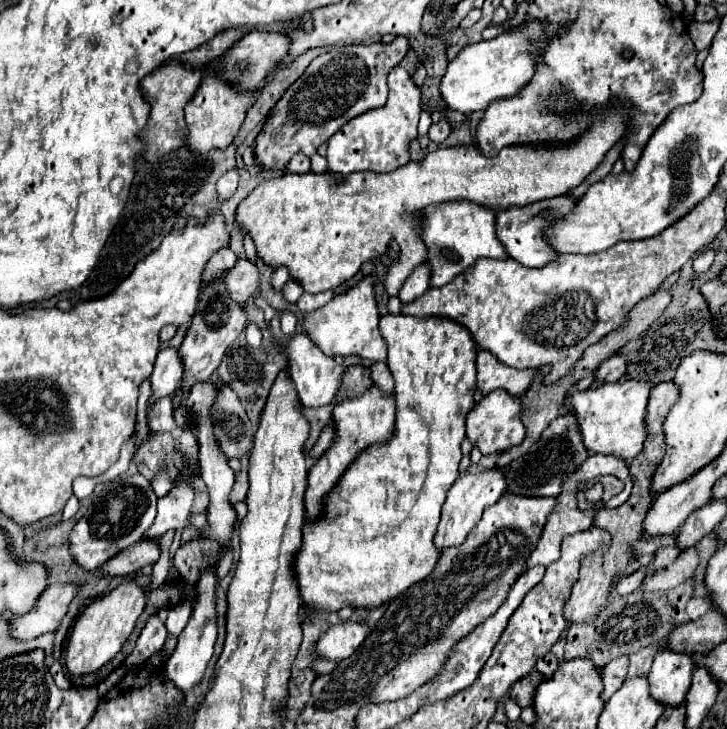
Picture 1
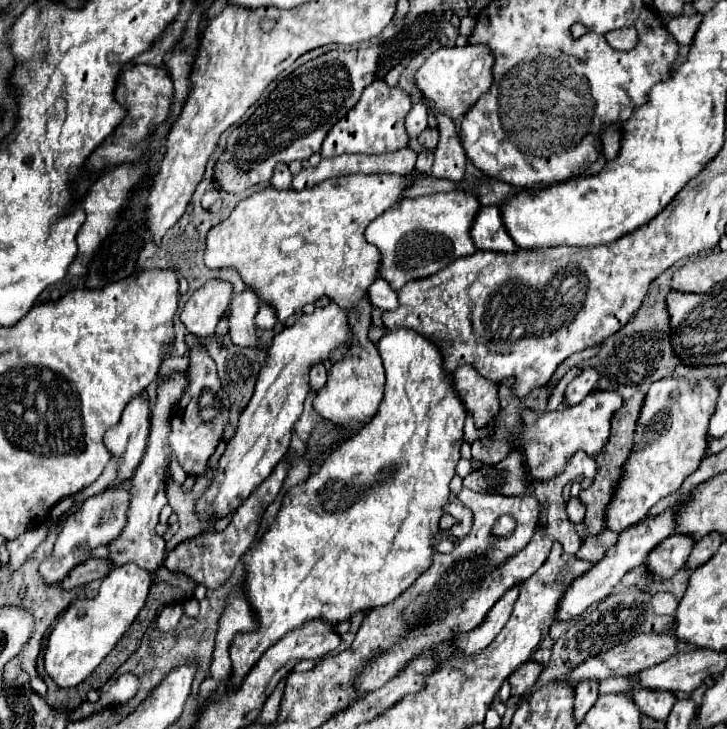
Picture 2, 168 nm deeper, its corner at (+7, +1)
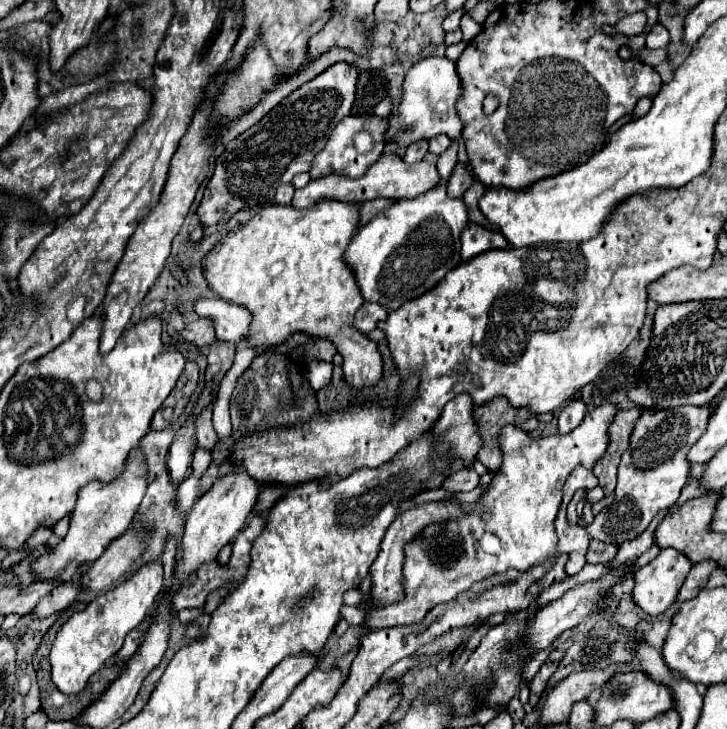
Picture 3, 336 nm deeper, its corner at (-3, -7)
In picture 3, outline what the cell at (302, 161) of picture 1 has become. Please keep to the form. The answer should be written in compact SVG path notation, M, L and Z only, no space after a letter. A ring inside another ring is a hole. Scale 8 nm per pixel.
M282 185L282 187L276 191L276 195L274 195L274 203L276 203L276 205L290 205L292 195L294 195L294 187L292 187L292 185Z

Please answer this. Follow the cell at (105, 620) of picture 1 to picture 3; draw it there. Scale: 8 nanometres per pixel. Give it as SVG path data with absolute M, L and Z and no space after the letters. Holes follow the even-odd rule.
M150 561L144 567L140 567L134 575L130 575L124 583L106 593L100 593L94 601L86 605L86 609L74 613L60 627L50 649L54 685L66 695L80 693L86 687L88 679L106 663L106 659L114 657L120 651L124 637L148 617L162 587L162 563Z

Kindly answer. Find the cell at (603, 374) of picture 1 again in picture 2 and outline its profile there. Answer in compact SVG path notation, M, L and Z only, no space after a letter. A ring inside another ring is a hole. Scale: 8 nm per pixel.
M588 367L588 369L582 369L582 373L578 377L574 377L568 387L566 387L566 401L570 405L576 405L580 403L596 385L598 385L598 379L600 379L600 373L594 371L594 367Z

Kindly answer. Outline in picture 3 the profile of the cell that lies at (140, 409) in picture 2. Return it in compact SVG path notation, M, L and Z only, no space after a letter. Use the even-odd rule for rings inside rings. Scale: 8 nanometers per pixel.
M134 449L124 465L124 471L118 479L108 485L88 483L76 495L76 505L70 519L68 535L54 547L42 553L32 563L32 577L34 581L50 581L58 575L60 583L70 583L76 577L76 571L84 563L96 561L110 541L124 535L132 523L132 515L136 515L136 507L144 497L144 479L146 479L146 463L140 449Z

